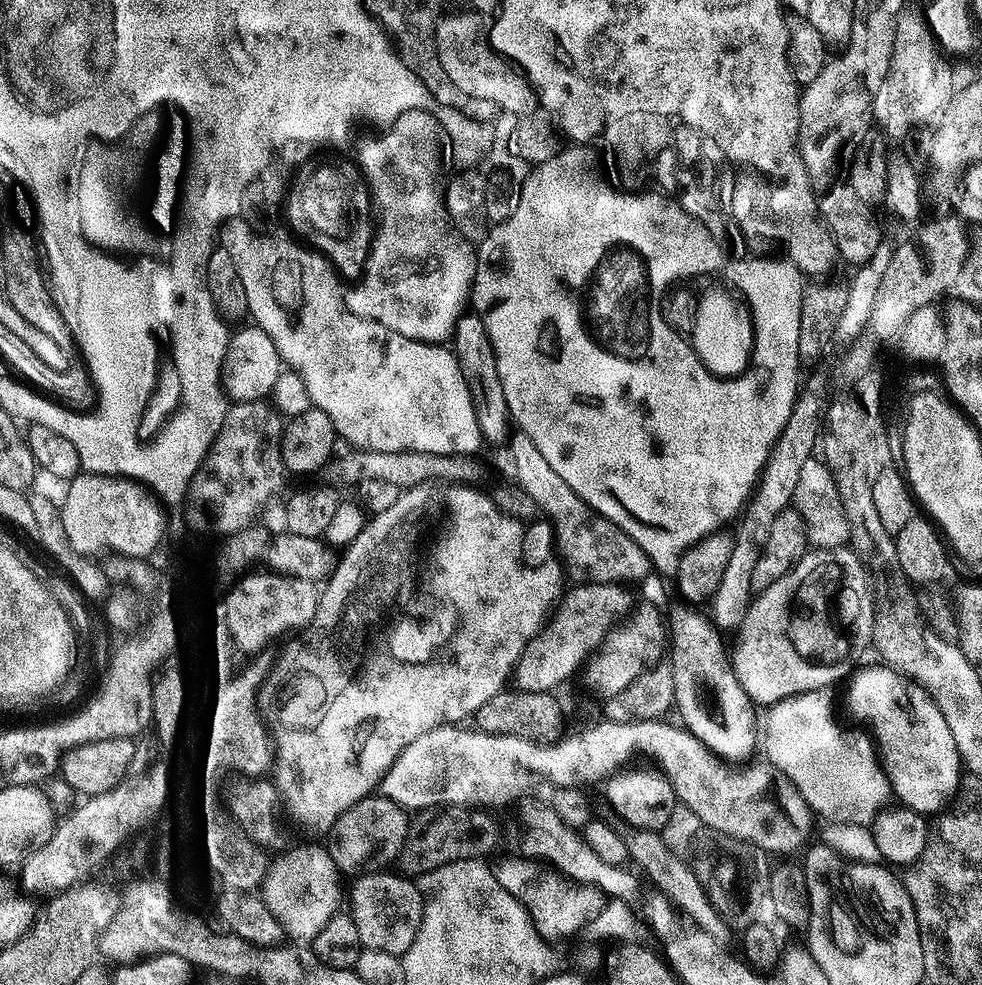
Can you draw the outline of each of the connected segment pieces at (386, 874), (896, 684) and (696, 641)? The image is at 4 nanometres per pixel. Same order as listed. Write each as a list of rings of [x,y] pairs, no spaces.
[[[392,870],[379,872],[367,872],[365,876],[355,877],[352,884],[352,908],[350,914],[354,918],[354,924],[358,926],[358,938],[361,945],[370,951],[382,951],[383,953],[404,957],[414,946],[418,938],[418,932],[424,922],[424,901],[421,889],[416,888],[404,876],[395,876]]]
[[[879,666],[880,668],[861,667],[851,677],[850,702],[854,715],[864,718],[871,726],[875,743],[878,745],[878,755],[882,767],[888,775],[888,781],[897,800],[905,808],[913,808],[921,814],[936,812],[940,814],[949,807],[948,803],[957,799],[962,783],[962,765],[958,746],[954,746],[954,734],[950,734],[950,726],[946,726],[946,718],[942,718],[942,710],[932,699],[927,687],[917,681],[901,676],[895,668]]]
[[[681,605],[668,612],[674,650],[670,654],[670,667],[674,678],[675,711],[678,710],[683,727],[712,752],[725,759],[739,759],[752,736],[754,706],[742,690],[728,654],[724,652],[719,629],[705,613],[698,614],[699,611]]]

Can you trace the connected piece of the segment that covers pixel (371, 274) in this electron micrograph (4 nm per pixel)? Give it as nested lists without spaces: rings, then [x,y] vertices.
[[[422,110],[402,114],[381,132],[384,133],[377,140],[368,140],[360,148],[360,168],[372,187],[373,198],[380,203],[380,228],[378,224],[368,263],[364,265],[358,283],[352,286],[357,288],[349,287],[344,293],[344,301],[352,313],[363,320],[378,322],[411,340],[440,344],[451,337],[456,319],[469,303],[477,253],[477,249],[453,226],[446,210],[446,175],[440,144],[449,143],[448,135],[442,130],[438,118]]]

